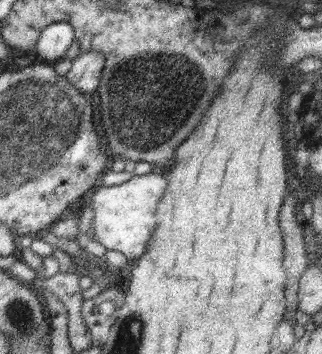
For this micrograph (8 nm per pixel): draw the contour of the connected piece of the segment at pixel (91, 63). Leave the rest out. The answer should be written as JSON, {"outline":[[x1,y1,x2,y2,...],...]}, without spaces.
{"outline":[[97,50,79,53,72,59,72,67,66,72,66,80,78,89,80,94,88,95,100,80,104,57]]}

